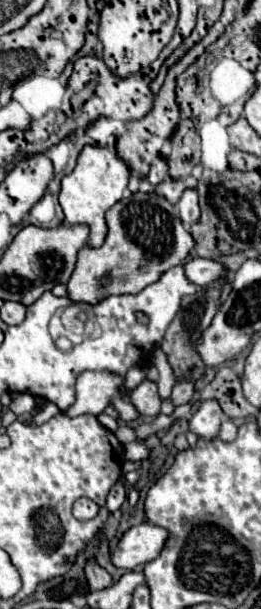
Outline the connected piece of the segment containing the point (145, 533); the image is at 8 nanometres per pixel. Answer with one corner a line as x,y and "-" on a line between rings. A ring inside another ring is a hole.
147,521
135,525
123,533
111,553
111,563
121,569
139,569
147,561
155,559
167,541
167,531
153,527

